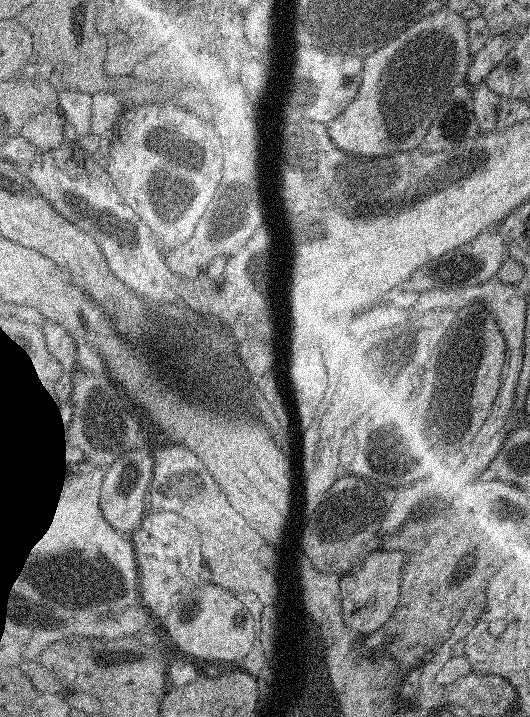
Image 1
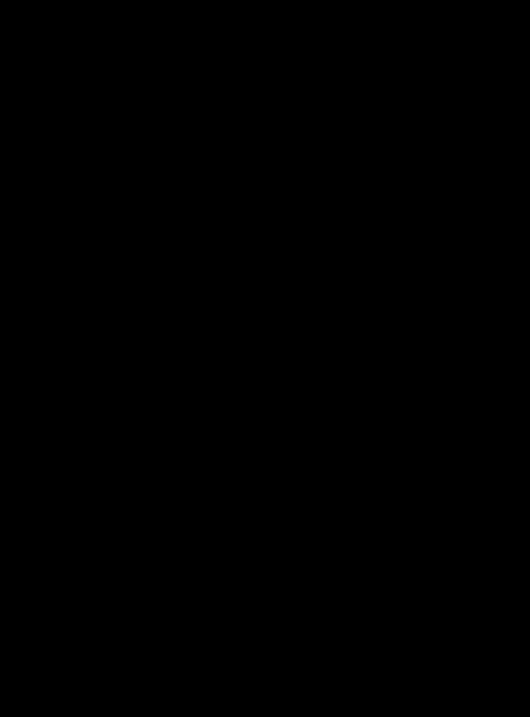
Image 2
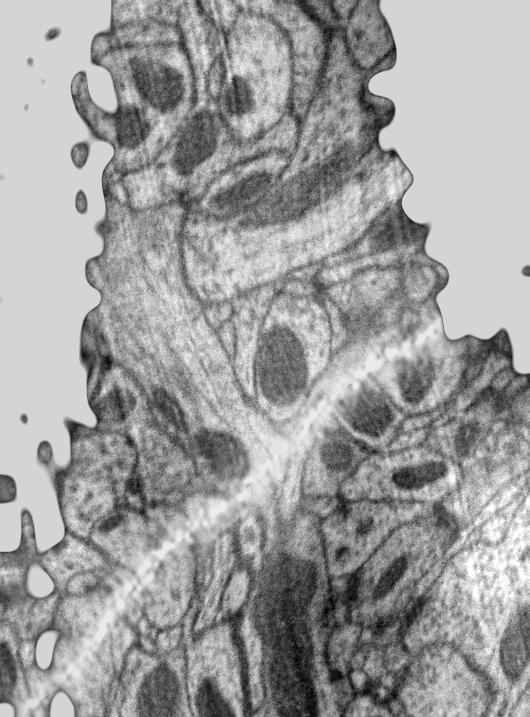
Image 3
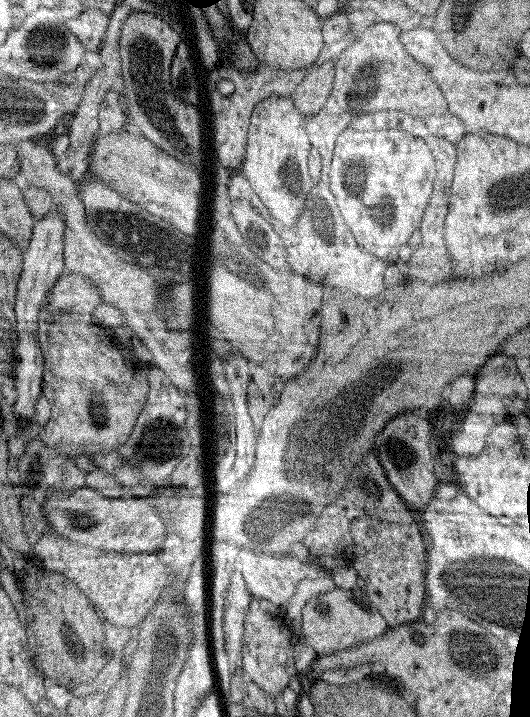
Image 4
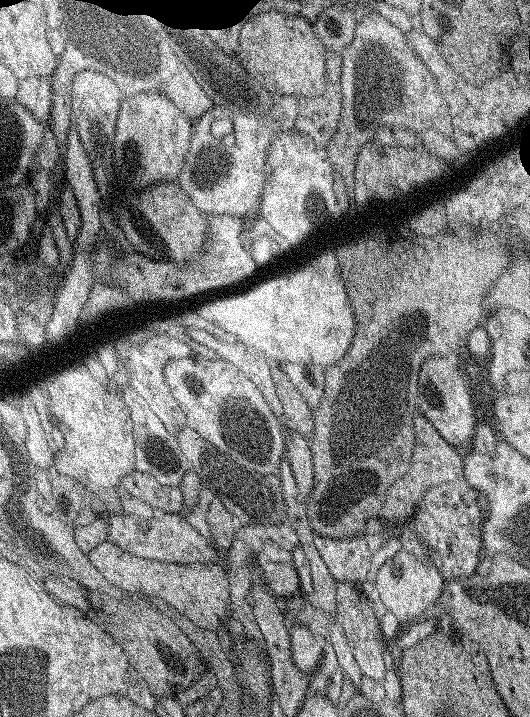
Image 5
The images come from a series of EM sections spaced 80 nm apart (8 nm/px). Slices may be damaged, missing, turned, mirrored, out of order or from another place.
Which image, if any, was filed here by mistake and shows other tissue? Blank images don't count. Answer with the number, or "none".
none

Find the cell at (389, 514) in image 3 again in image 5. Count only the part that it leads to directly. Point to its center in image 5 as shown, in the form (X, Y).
(200, 592)

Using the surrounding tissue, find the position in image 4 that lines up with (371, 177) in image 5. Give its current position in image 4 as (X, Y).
(353, 161)

